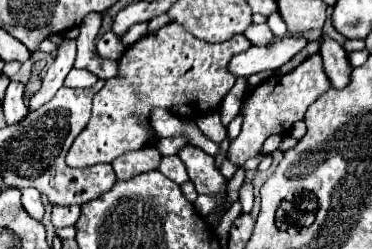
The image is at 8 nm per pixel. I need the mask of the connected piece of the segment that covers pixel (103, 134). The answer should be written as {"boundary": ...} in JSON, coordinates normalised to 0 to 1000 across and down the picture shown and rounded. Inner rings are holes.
{"boundary":[[[457,88],[414,145],[387,145],[323,233],[317,313],[285,321],[285,345],[253,386],[247,474],[183,602],[177,659],[188,675],[237,675],[263,659],[247,643],[301,651],[333,610],[398,586],[392,498],[414,426],[435,426],[516,482],[581,442],[634,329],[634,313],[608,281],[618,233],[672,185],[677,177],[651,137],[624,145],[597,177],[565,177],[522,153],[489,96],[473,88]]]}

